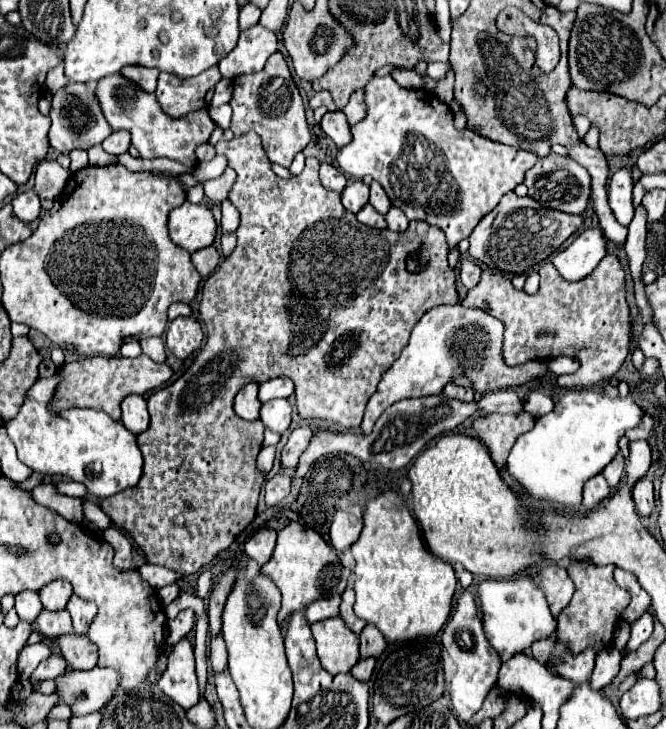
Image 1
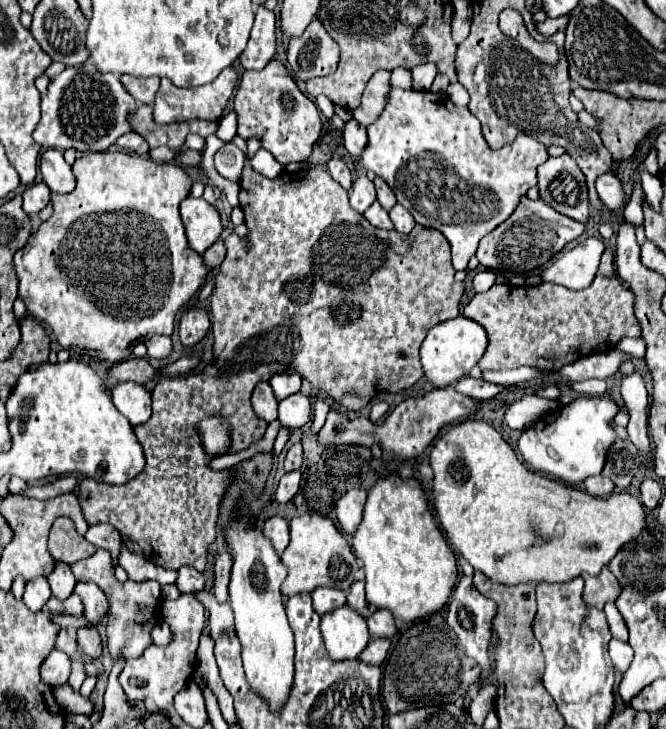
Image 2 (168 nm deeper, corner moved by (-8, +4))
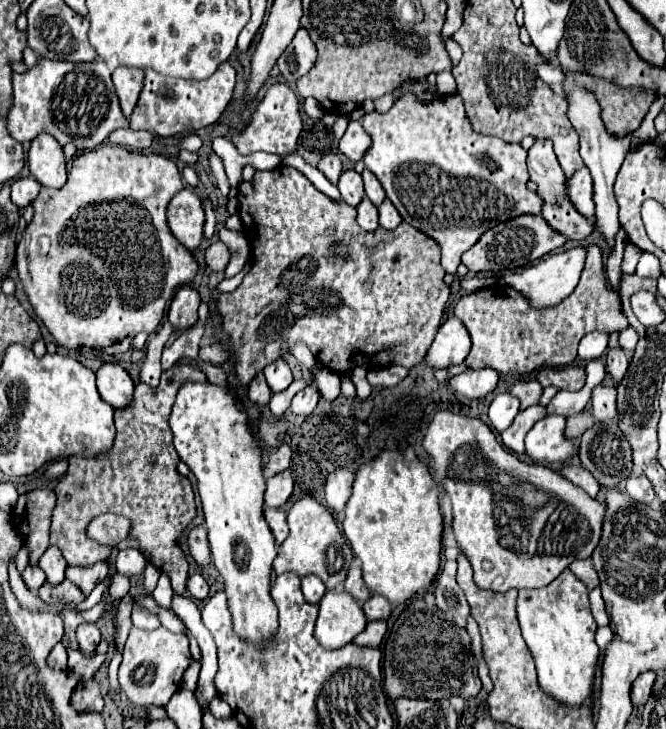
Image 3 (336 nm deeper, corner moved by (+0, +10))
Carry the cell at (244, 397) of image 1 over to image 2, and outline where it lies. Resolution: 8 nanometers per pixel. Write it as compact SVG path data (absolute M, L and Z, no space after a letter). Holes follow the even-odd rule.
M259 383L255 387L255 391L253 391L251 401L253 401L255 413L261 419L265 419L267 423L271 423L271 421L277 419L277 399L275 399L273 389L271 389L269 383Z

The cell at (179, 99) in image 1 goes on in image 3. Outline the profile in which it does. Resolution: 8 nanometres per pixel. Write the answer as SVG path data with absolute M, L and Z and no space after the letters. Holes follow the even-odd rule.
M221 63L219 69L205 81L173 79L153 69L147 69L141 97L131 115L131 127L153 131L159 137L183 137L191 131L199 131L203 127L213 125L221 117L227 103L231 101L233 87L235 69L229 63Z

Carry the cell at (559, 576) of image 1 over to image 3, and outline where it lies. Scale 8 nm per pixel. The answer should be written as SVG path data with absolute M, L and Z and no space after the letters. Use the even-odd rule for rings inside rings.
M569 569L553 583L541 589L521 589L517 599L517 617L523 639L537 663L541 689L561 705L583 707L593 697L595 667L599 647L595 643L597 623L589 609L587 587Z

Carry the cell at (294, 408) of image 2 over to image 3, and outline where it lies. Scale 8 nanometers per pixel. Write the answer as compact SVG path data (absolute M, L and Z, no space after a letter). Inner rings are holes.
M307 385L303 391L299 391L293 401L291 401L291 411L293 415L303 415L307 417L315 405L317 405L317 399L319 399L319 391L315 385Z

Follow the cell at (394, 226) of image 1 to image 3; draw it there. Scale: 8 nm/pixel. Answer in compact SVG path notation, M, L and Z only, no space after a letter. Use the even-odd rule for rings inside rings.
M385 199L379 205L379 225L385 229L397 229L401 223L401 215L397 213L397 209L393 209L393 203L389 203L389 199Z

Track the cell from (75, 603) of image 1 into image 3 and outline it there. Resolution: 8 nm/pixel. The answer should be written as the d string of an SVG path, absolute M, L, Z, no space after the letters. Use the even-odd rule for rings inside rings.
M99 561L93 567L69 567L67 569L67 579L73 581L85 597L89 597L89 593L95 589L95 585L107 575L107 563Z

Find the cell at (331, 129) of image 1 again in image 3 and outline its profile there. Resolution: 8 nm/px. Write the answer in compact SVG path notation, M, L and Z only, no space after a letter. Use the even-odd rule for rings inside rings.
M351 121L345 135L339 141L339 149L351 159L351 161L359 161L365 151L371 145L371 137L365 133L365 129L361 127L359 121Z

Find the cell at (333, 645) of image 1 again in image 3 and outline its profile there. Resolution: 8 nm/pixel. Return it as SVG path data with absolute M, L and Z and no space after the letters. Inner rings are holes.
M333 589L319 601L319 617L315 623L315 639L325 649L339 649L351 643L363 629L367 619L363 609L343 589Z

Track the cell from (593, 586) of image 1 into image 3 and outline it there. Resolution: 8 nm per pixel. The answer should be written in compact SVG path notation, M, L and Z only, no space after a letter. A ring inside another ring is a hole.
M585 559L585 561L573 561L573 565L569 565L569 569L587 585L587 589L595 589L599 587L599 575L593 569L593 561Z

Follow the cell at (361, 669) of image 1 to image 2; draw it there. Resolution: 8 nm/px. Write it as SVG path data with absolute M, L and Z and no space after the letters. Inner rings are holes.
M373 639L369 641L369 645L363 649L363 653L359 655L359 659L363 663L371 663L371 665L381 665L387 657L387 651L391 647L389 639Z

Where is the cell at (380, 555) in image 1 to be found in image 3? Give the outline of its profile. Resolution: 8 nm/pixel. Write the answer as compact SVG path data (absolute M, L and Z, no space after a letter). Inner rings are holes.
M383 451L373 461L361 465L357 469L357 477L353 471L347 469L339 469L337 475L329 477L325 483L325 503L333 513L343 513L345 509L343 533L349 539L353 553L363 563L363 581L371 589L371 593L387 597L393 605L403 605L413 595L423 593L433 585L441 565L443 517L437 503L437 485L431 479L425 463L407 463L399 451Z

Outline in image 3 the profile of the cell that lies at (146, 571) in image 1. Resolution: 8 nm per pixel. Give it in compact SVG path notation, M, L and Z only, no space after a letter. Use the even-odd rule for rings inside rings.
M199 573L187 577L187 589L189 589L189 593L191 593L193 597L197 597L197 599L205 599L207 593L209 593L209 585L207 585L207 581L205 581Z

